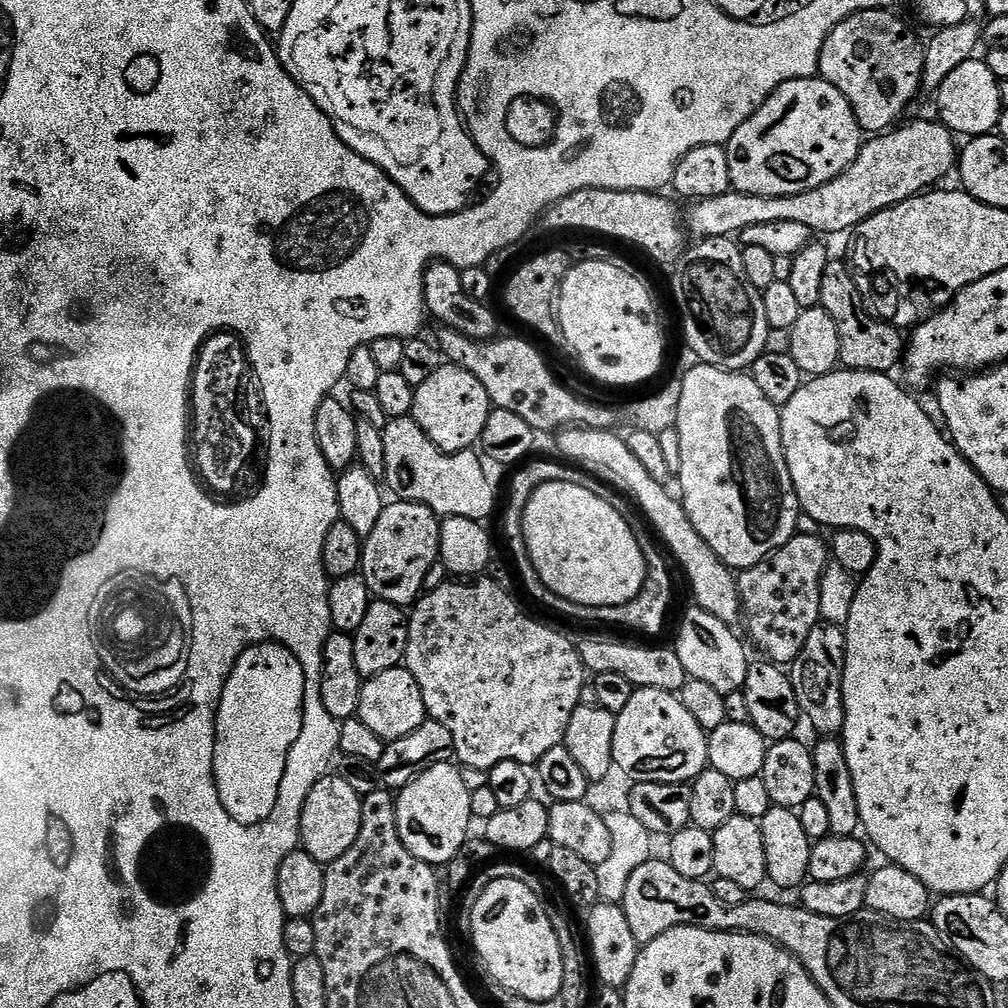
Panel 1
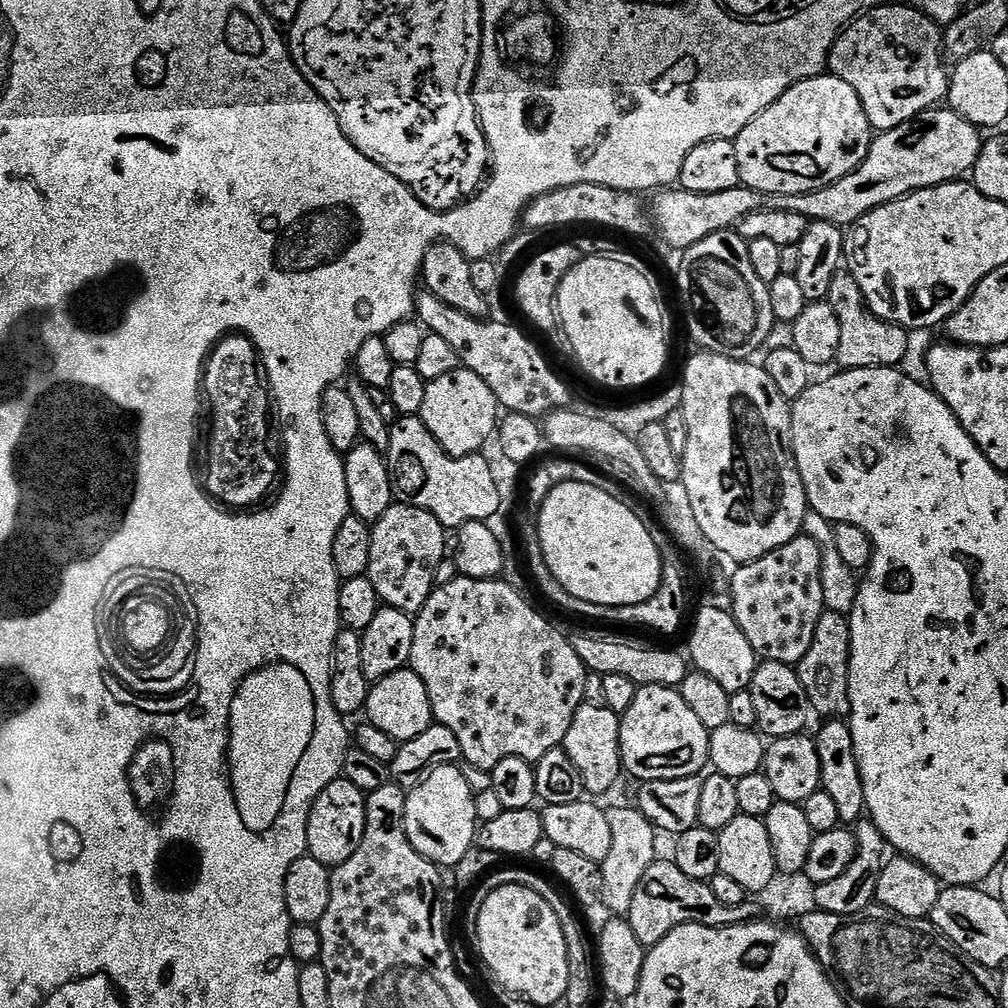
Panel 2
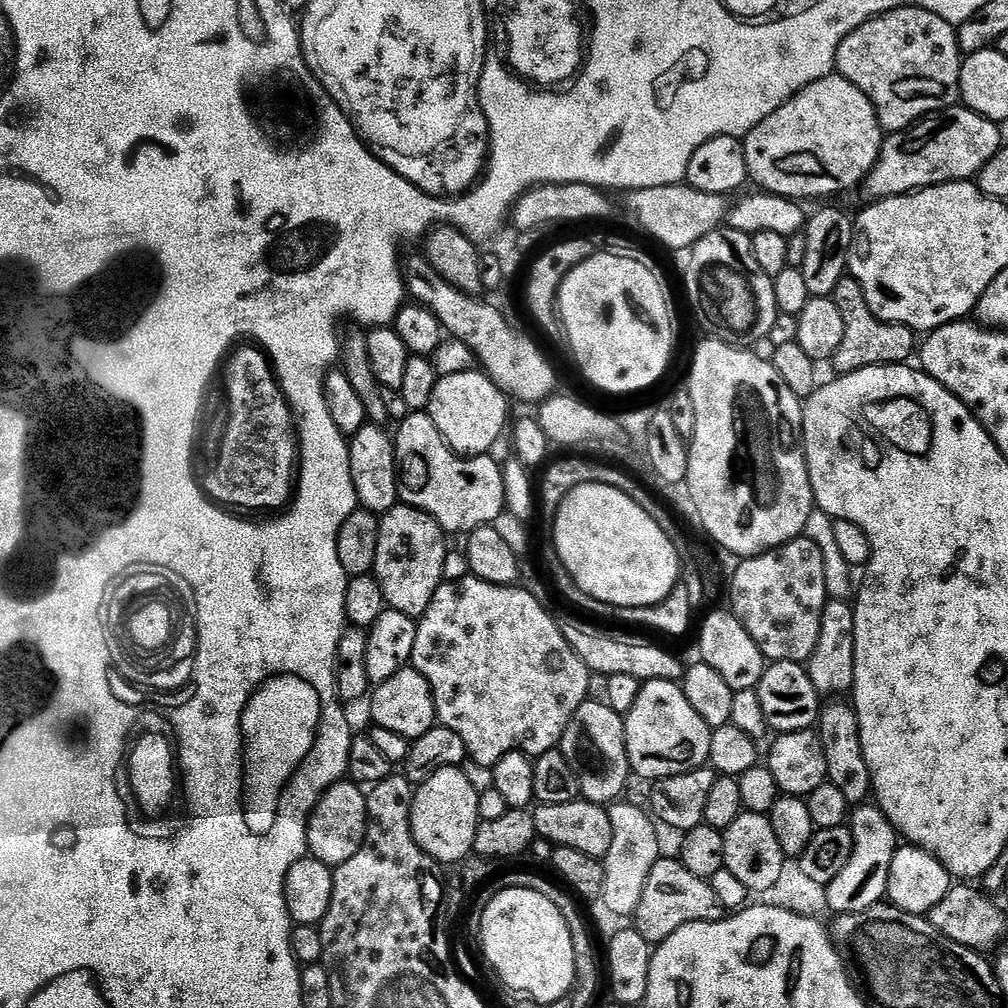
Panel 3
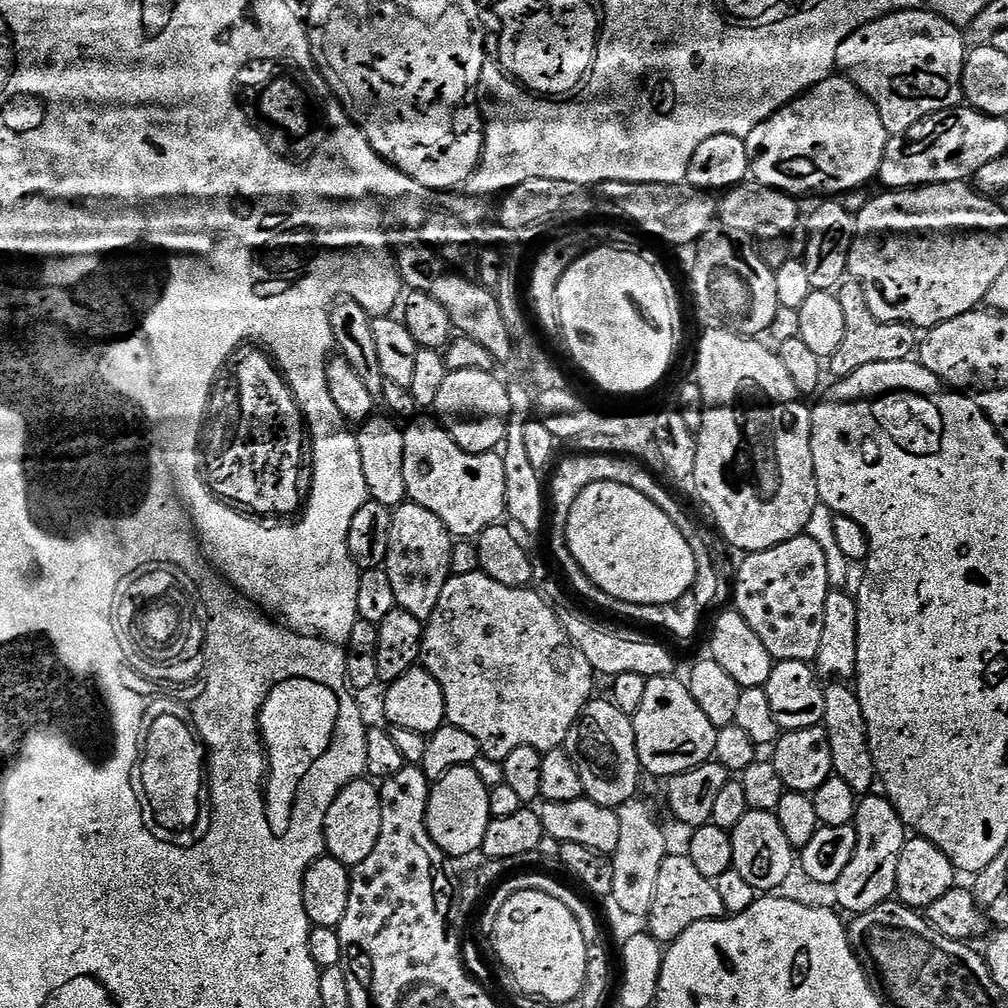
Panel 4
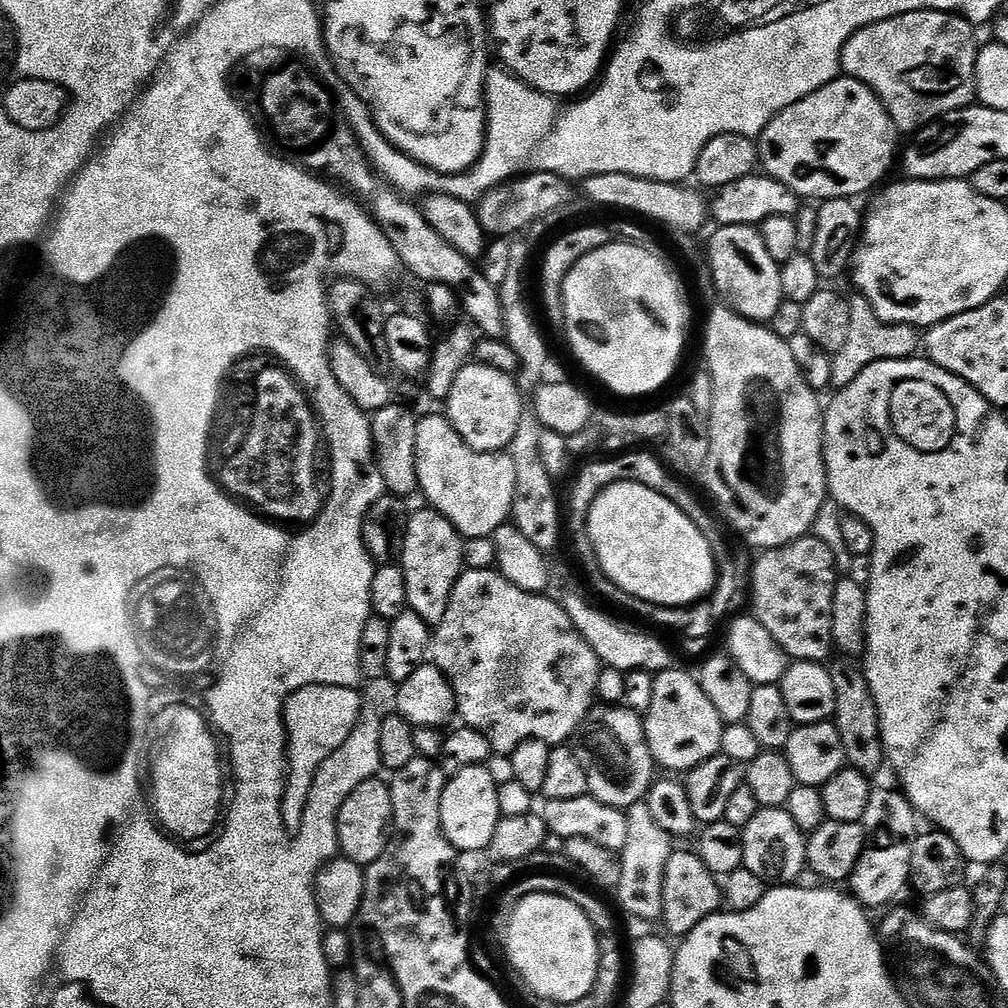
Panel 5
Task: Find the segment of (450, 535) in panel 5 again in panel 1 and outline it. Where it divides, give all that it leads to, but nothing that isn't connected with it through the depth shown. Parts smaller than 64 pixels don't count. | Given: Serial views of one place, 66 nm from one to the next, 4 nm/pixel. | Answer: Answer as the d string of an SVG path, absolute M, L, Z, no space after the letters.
M396 500L385 503L376 529L366 539L360 572L375 599L385 600L404 610L420 599L426 588L427 572L439 559L440 520L436 513L424 504Z

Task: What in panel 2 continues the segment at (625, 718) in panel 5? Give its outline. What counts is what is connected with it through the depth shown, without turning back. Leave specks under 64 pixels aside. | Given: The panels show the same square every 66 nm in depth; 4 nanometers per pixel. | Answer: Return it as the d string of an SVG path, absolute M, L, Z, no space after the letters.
M585 702L574 714L574 722L570 722L570 730L566 730L566 738L562 745L564 752L578 766L578 774L584 779L584 790L589 797L600 798L603 792L608 792L622 777L622 765L620 762L620 716L614 710L605 708L603 703Z

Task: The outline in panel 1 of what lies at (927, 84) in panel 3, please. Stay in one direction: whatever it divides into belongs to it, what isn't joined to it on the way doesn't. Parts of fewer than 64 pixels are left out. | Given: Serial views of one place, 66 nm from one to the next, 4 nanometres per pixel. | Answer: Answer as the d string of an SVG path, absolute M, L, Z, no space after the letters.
M887 8L855 12L834 26L820 55L819 79L842 90L861 129L868 134L889 131L901 119L899 116L907 110L916 91L921 91L924 82L925 41L920 41L915 30L894 13Z

